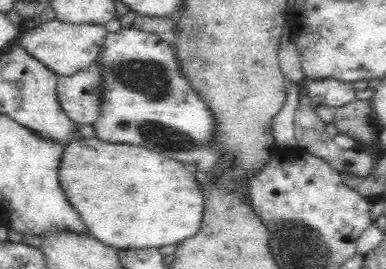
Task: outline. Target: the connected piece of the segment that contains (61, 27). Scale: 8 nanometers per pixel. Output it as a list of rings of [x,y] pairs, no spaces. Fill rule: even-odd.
[[[54,17],[46,22],[38,22],[32,28],[26,28],[18,34],[16,40],[57,75],[71,75],[90,68],[97,59],[106,34],[104,24],[75,24]]]

